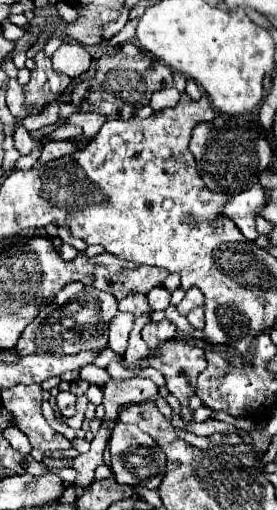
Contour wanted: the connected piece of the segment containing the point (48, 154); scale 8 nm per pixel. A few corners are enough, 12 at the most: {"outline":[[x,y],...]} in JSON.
{"outline":[[49,141],[43,145],[41,163],[77,151],[75,143]]}

